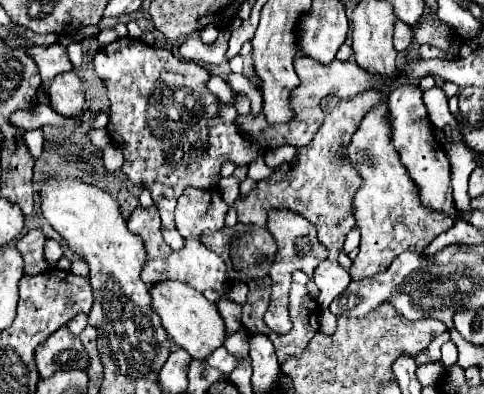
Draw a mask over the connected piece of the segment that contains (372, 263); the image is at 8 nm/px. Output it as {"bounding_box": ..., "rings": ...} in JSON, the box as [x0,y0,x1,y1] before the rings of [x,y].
{"bounding_box":[346,101,454,279],"rings":[[[380,101],[376,103],[362,119],[360,127],[356,129],[356,133],[352,135],[352,141],[346,149],[346,153],[352,157],[352,161],[356,161],[356,171],[362,177],[362,187],[358,189],[356,197],[352,199],[352,213],[356,217],[356,225],[360,229],[360,253],[352,263],[350,275],[352,279],[362,279],[362,277],[372,277],[380,271],[384,271],[392,259],[396,255],[400,255],[402,251],[416,251],[422,253],[422,249],[442,231],[448,231],[454,225],[454,219],[448,217],[446,213],[432,213],[432,209],[424,209],[424,205],[420,205],[420,193],[416,193],[416,185],[412,185],[412,179],[408,177],[408,171],[404,169],[404,163],[400,161],[400,155],[396,153],[396,149],[392,149],[392,125],[388,121],[388,101]]]}

